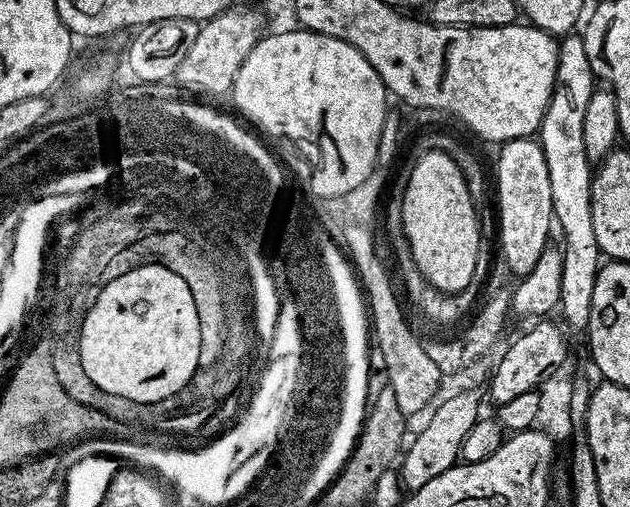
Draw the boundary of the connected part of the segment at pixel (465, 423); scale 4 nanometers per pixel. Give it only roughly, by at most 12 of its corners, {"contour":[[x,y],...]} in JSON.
{"contour":[[476,391],[428,413],[399,460],[406,489],[458,463],[483,400]]}

